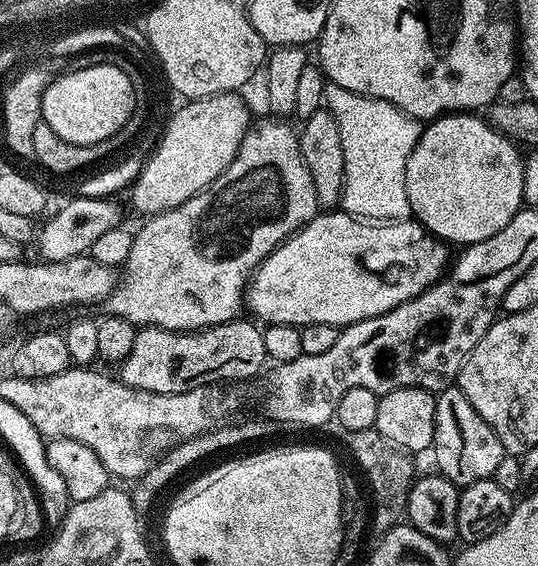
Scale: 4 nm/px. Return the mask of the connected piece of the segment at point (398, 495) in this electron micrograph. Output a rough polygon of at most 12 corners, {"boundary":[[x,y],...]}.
{"boundary":[[375,427],[349,431],[348,451],[372,490],[372,527],[405,514],[413,456]]}

